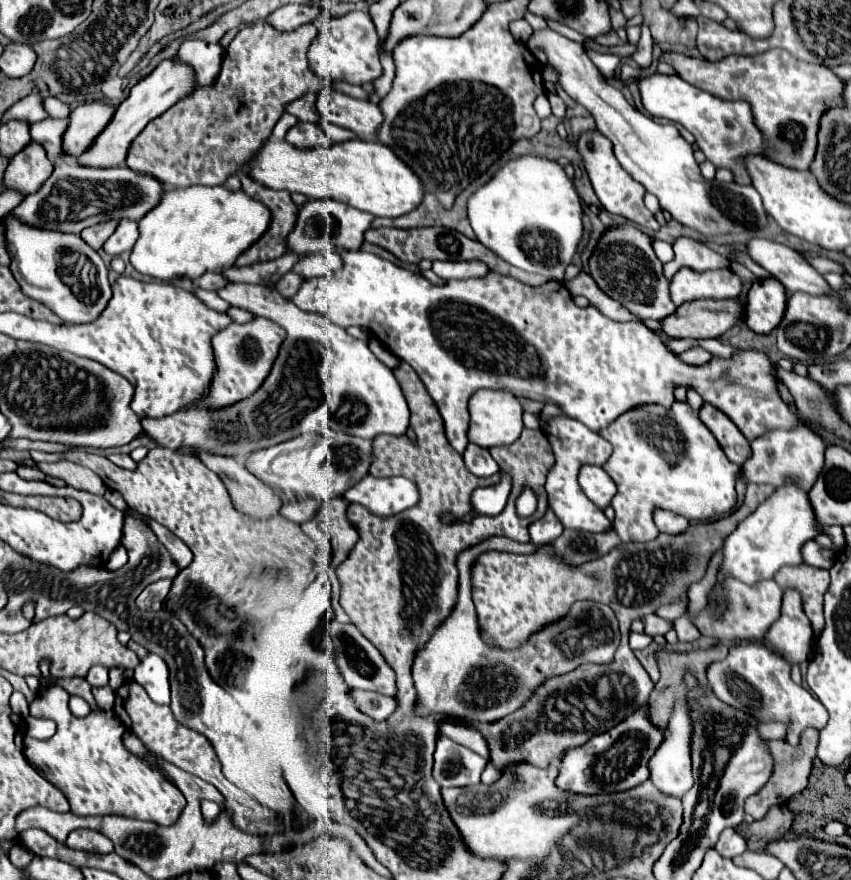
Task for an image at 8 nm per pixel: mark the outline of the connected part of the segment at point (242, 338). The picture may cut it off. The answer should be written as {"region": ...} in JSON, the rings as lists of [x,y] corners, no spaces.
{"region":[[[254,317],[250,323],[242,323],[242,325],[230,323],[226,329],[218,331],[212,337],[212,349],[216,359],[214,379],[206,395],[198,399],[192,407],[224,409],[252,397],[268,377],[284,337],[286,333],[282,331],[282,327],[278,327],[274,321],[268,321],[264,317]]]}

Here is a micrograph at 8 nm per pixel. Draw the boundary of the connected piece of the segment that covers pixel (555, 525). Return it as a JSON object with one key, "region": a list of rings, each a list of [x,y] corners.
{"region":[[[548,507],[544,517],[540,521],[534,521],[530,525],[530,541],[532,543],[548,543],[554,541],[554,537],[558,537],[562,533],[562,523],[558,521],[558,517],[554,515],[554,511]]]}

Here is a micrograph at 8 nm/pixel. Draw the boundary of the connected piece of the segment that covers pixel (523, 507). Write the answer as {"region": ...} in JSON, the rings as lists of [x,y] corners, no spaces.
{"region":[[[526,489],[520,497],[518,497],[518,503],[516,503],[516,509],[522,517],[528,517],[536,511],[536,499],[534,499],[534,493],[530,489]]]}

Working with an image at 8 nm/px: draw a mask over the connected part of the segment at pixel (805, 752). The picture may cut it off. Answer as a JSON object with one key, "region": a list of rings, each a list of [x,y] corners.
{"region":[[[814,727],[804,729],[802,735],[800,735],[800,743],[796,747],[788,745],[786,741],[768,741],[768,747],[774,755],[774,775],[770,777],[770,781],[766,783],[766,787],[758,795],[752,795],[750,799],[746,799],[746,813],[752,815],[754,819],[764,819],[764,815],[768,813],[768,809],[772,805],[786,803],[792,795],[800,793],[806,787],[808,775],[810,775],[810,769],[812,769],[812,759],[816,757],[818,729],[814,729]]]}

